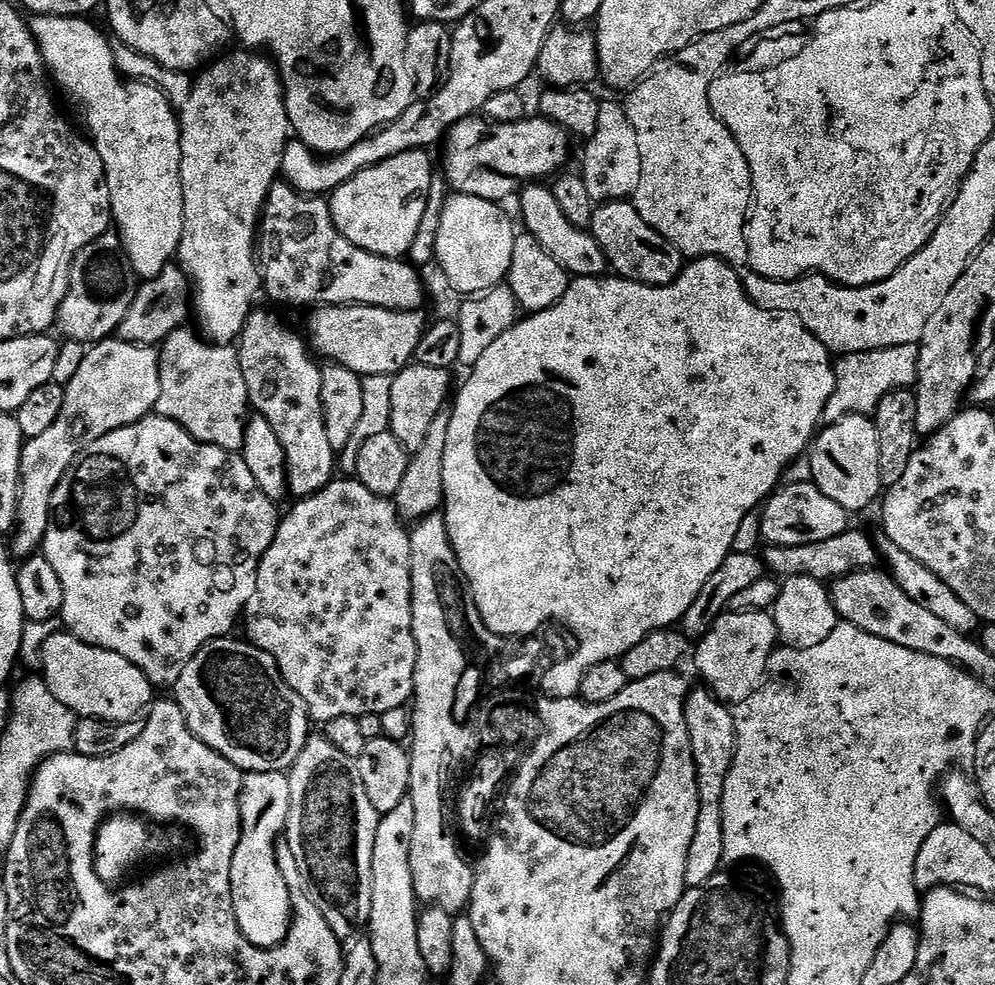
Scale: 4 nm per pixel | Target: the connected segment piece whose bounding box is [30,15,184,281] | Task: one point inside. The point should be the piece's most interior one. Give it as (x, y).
(130, 122)

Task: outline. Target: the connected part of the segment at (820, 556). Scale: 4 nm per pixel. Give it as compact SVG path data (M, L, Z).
M852 526L838 538L829 538L827 542L810 542L810 546L765 547L762 559L765 569L776 578L809 576L821 582L835 582L846 574L865 572L867 568L875 569L878 564L878 549L871 535L868 537L866 533L859 532L856 526Z

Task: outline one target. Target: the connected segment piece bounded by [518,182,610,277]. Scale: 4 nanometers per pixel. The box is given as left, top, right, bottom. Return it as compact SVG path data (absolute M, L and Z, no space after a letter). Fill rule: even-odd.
M540 182L525 187L519 193L520 216L524 219L527 235L536 239L551 256L573 277L604 276L610 265L602 246L598 244L591 231L577 228L562 214L562 206L558 206L558 198L554 198L551 187Z

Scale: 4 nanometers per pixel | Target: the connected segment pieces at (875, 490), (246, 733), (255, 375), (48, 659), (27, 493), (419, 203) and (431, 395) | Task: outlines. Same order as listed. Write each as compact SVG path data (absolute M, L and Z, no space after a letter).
M847 416L838 422L819 429L810 445L812 461L811 483L817 484L826 494L834 498L849 514L856 514L863 508L879 501L882 485L878 474L878 430L875 419L867 416Z
M236 639L212 640L202 646L202 650L198 650L190 662L186 662L174 685L175 702L182 710L189 730L206 742L206 746L225 756L241 772L287 773L298 754L302 754L310 735L308 708L302 698L290 690L270 654L255 648L247 639Z
M253 311L238 341L248 402L266 422L270 422L270 427L278 434L278 442L282 442L282 450L286 450L289 493L296 498L313 496L332 483L332 471L338 460L326 439L321 365L301 333L300 337L274 313L260 311Z
M67 630L59 631L45 642L40 660L44 663L42 675L46 686L62 706L80 718L113 720L121 724L137 719L153 703L154 685L138 666L134 666L134 662L126 662L122 654L90 646Z
M119 338L99 341L88 348L86 358L82 358L82 367L78 369L78 374L74 374L74 378L70 378L70 382L64 385L64 393L66 402L62 402L62 411L54 421L54 426L50 426L50 430L45 430L39 438L24 441L16 527L11 537L13 540L10 540L11 555L16 558L27 558L41 551L44 535L52 517L52 495L58 482L62 482L72 461L77 460L91 444L98 442L98 438L106 438L106 434L114 430L137 424L155 409L160 393L159 351L147 344L131 344Z
M410 150L406 154L398 154L398 158L386 158L386 162L378 162L378 166L370 166L370 170L362 170L362 174L350 178L350 182L338 186L330 196L332 221L337 230L346 238L350 238L350 242L354 242L354 246L358 246L370 254L397 258L407 257L415 235L418 234L422 214L426 211L430 186L434 181L432 160L428 156L431 155L427 151Z
M413 362L392 377L390 431L409 454L417 452L422 447L422 442L426 442L426 434L430 434L430 426L434 418L438 418L438 414L445 411L444 403L447 400L449 403L454 392L452 375L449 369L422 366Z

